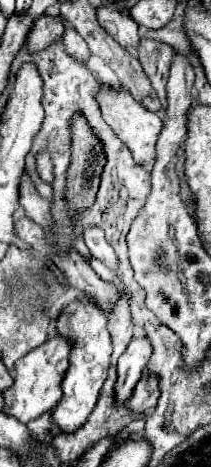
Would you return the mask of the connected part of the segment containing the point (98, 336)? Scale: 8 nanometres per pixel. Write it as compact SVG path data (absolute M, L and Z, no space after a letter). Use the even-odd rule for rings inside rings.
M79 299L67 307L67 311L61 313L57 321L57 331L67 335L73 341L73 353L69 361L69 369L63 379L63 397L55 411L51 413L51 421L59 427L63 433L73 433L77 431L91 415L99 391L103 387L103 381L107 379L107 369L109 369L109 357L111 357L111 339L107 331L107 319L105 315L87 299Z

